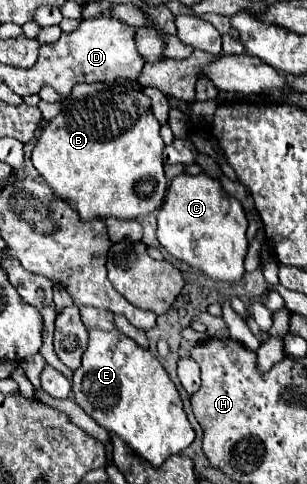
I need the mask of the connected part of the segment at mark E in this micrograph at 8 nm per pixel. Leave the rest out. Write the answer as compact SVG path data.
M89 330L83 364L73 376L73 398L97 424L119 434L153 466L161 466L171 454L181 454L195 440L181 396L165 368L149 350L119 330Z

